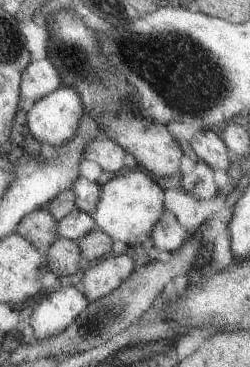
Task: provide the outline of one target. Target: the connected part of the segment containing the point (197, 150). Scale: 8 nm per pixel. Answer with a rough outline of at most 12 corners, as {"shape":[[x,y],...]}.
{"shape":[[198,129],[187,142],[210,169],[226,172],[232,157],[217,134]]}

